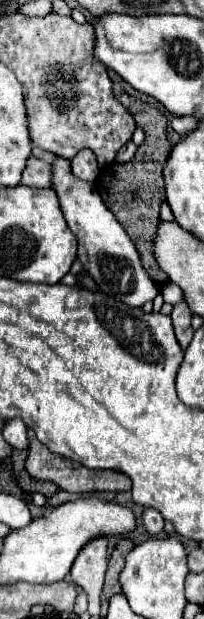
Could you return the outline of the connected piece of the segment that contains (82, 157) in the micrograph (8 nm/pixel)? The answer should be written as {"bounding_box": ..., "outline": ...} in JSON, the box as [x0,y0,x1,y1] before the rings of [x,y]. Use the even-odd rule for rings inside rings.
{"bounding_box":[71,149,99,181],"outline":[[[89,149],[79,151],[73,159],[71,159],[71,171],[77,179],[83,181],[95,181],[99,175],[99,165],[95,159],[95,153]]]}

